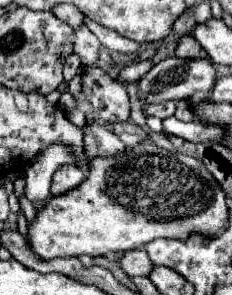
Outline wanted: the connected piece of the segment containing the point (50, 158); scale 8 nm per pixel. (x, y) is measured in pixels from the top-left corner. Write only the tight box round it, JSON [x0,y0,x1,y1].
[26,144,90,204]

